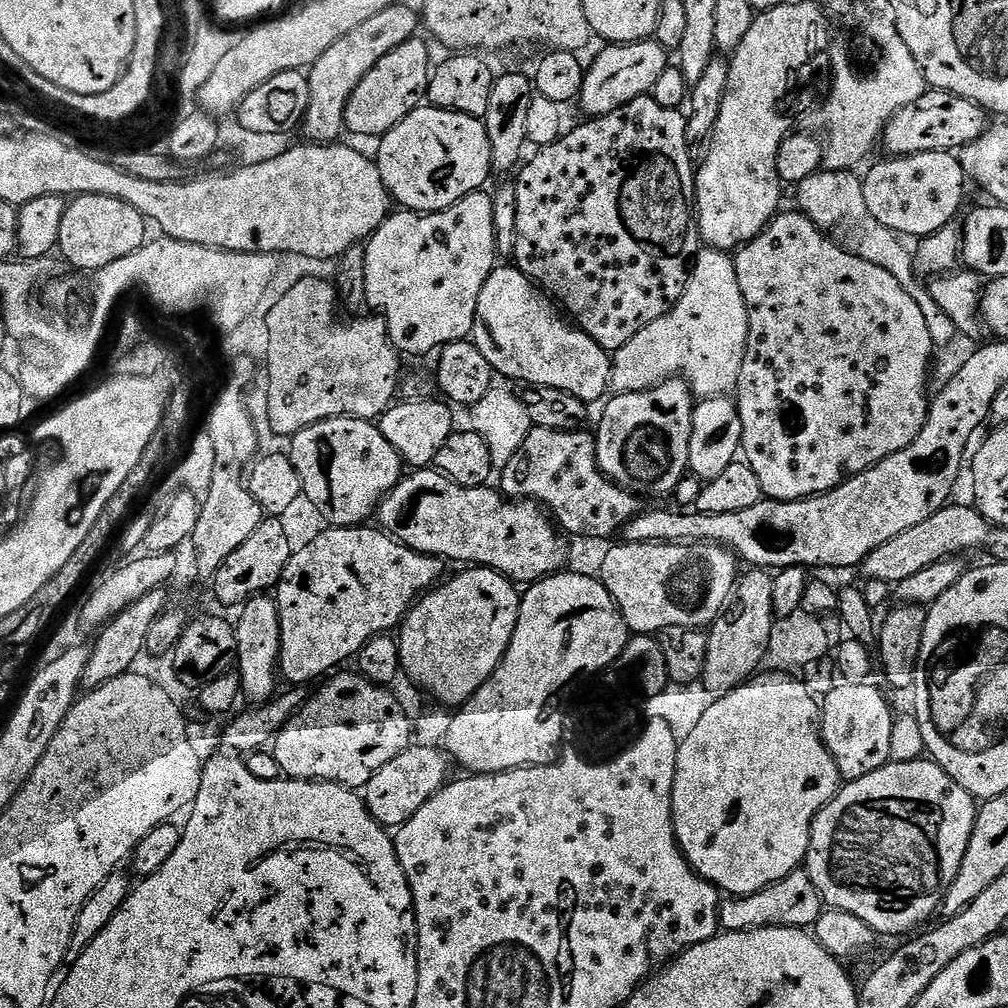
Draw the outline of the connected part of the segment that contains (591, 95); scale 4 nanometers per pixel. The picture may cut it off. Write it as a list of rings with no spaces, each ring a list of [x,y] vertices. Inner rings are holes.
[[[654,38],[639,40],[633,44],[608,44],[596,56],[596,61],[587,65],[578,97],[578,105],[588,118],[605,116],[639,96],[649,95],[662,75],[662,70],[670,66],[669,53]]]

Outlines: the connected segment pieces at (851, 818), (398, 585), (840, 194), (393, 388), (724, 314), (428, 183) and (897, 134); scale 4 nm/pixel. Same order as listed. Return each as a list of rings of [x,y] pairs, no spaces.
[[[931,758],[923,759],[900,761],[897,759],[895,762],[889,762],[886,766],[874,770],[874,774],[866,774],[866,778],[847,781],[836,793],[836,797],[816,815],[816,820],[812,824],[812,837],[808,847],[806,871],[809,878],[814,882],[816,889],[820,891],[821,901],[829,908],[846,910],[846,914],[858,914],[858,918],[862,918],[862,922],[866,922],[866,926],[873,928],[881,937],[900,935],[900,937],[903,937],[905,934],[915,933],[921,926],[929,923],[927,920],[935,912],[939,913],[941,911],[946,890],[950,890],[954,878],[958,878],[962,858],[966,858],[966,846],[970,846],[970,838],[974,834],[978,811],[977,801],[965,788],[958,786],[958,782],[954,782],[954,778],[950,778],[950,774],[941,770],[935,760]]]
[[[328,526],[324,532],[314,538],[314,542],[310,542],[302,550],[294,552],[292,557],[289,558],[289,561],[286,562],[285,569],[282,570],[281,578],[274,587],[274,601],[281,620],[279,675],[284,680],[288,679],[289,681],[287,683],[289,685],[308,686],[311,680],[317,679],[316,681],[319,681],[321,678],[327,677],[333,670],[347,665],[344,663],[347,660],[349,663],[355,657],[356,653],[362,650],[362,646],[366,646],[366,642],[370,638],[391,633],[403,621],[408,609],[412,607],[417,598],[441,583],[442,577],[445,575],[445,573],[443,574],[444,567],[446,567],[445,561],[441,557],[427,556],[424,552],[416,552],[413,548],[407,548],[407,546],[401,544],[396,537],[388,535],[387,532],[381,530],[379,527],[368,527],[372,526],[357,526],[354,528],[333,528]]]
[[[821,170],[810,174],[802,183],[795,185],[796,200],[799,211],[809,216],[821,232],[831,234],[841,248],[845,248],[850,254],[862,258],[866,262],[874,262],[874,266],[882,266],[886,274],[894,274],[898,282],[902,282],[902,290],[918,302],[922,309],[922,315],[926,317],[926,326],[930,329],[930,338],[937,349],[944,348],[952,339],[957,339],[958,333],[954,322],[934,302],[931,291],[920,285],[921,279],[916,271],[913,253],[907,248],[905,241],[894,230],[882,226],[874,214],[870,214],[870,206],[866,206],[866,194],[864,193],[864,181],[852,170],[833,172]]]
[[[308,276],[277,295],[265,318],[269,331],[268,424],[280,436],[291,438],[302,430],[335,416],[353,416],[355,420],[375,421],[392,407],[402,379],[401,353],[388,337],[388,327],[379,314],[360,316],[357,320],[340,320],[336,313],[338,297],[331,279]]]
[[[705,247],[696,253],[688,284],[684,287],[680,301],[665,316],[638,330],[638,334],[634,334],[634,338],[630,338],[630,342],[626,342],[626,346],[622,346],[612,356],[611,391],[616,394],[644,392],[656,384],[661,384],[663,380],[679,377],[685,380],[688,387],[700,398],[735,393],[747,341],[748,311],[744,305],[742,290],[738,286],[735,259],[729,253]]]
[[[421,106],[415,108],[398,126],[394,126],[382,137],[379,137],[380,149],[374,153],[382,182],[388,187],[388,195],[401,209],[409,212],[441,212],[454,202],[466,198],[471,192],[481,191],[488,176],[493,175],[490,138],[486,134],[483,119],[478,116],[467,116],[461,112],[451,112],[445,108]]]
[[[929,90],[918,98],[918,102],[910,102],[910,106],[902,106],[894,118],[884,127],[882,148],[889,157],[909,156],[923,152],[952,152],[964,148],[974,142],[989,127],[990,116],[973,100],[955,96],[949,92]]]

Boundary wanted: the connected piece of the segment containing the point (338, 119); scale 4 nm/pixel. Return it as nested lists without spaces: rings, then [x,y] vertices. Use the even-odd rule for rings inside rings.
[[[397,2],[382,14],[374,14],[374,18],[366,18],[362,26],[354,26],[350,34],[338,38],[338,42],[330,46],[325,54],[312,65],[308,72],[308,85],[310,98],[307,110],[302,121],[307,139],[319,143],[333,143],[344,132],[345,104],[349,101],[350,94],[358,84],[374,68],[382,57],[390,50],[402,46],[402,42],[413,39],[417,35],[416,27],[421,27],[422,20],[412,8],[407,8],[404,2]]]

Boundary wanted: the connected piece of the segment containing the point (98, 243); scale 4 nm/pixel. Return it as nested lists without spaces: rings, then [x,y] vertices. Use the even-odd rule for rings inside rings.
[[[78,196],[65,207],[60,227],[59,255],[64,255],[76,268],[95,274],[100,269],[134,254],[146,242],[144,215],[134,206],[109,196]]]

